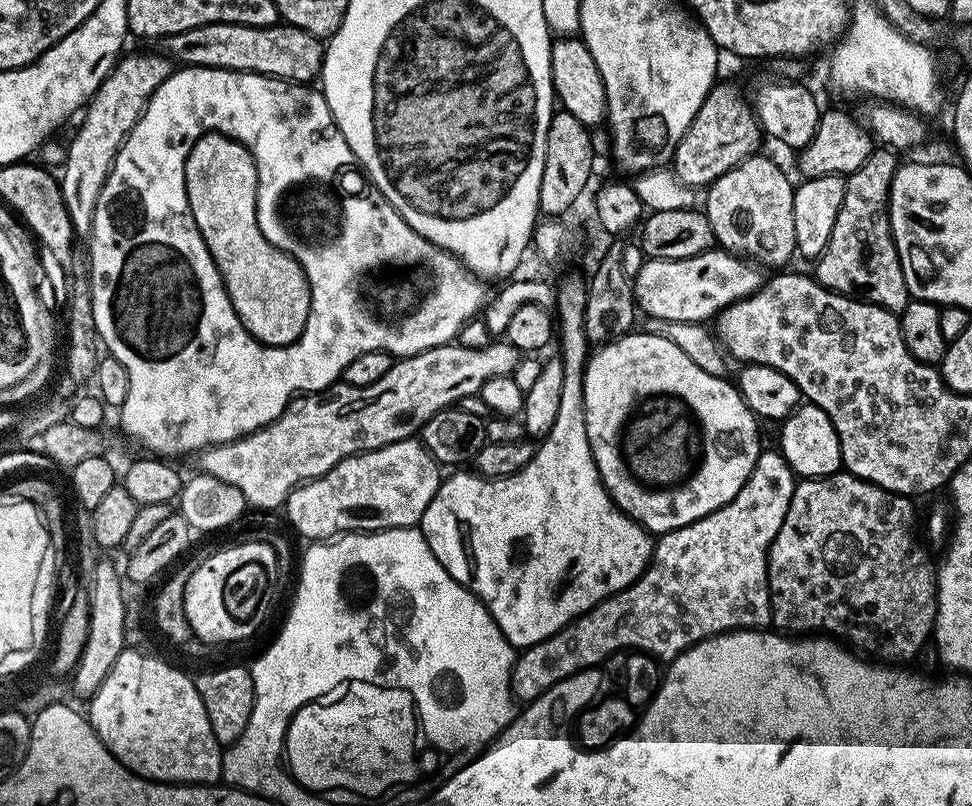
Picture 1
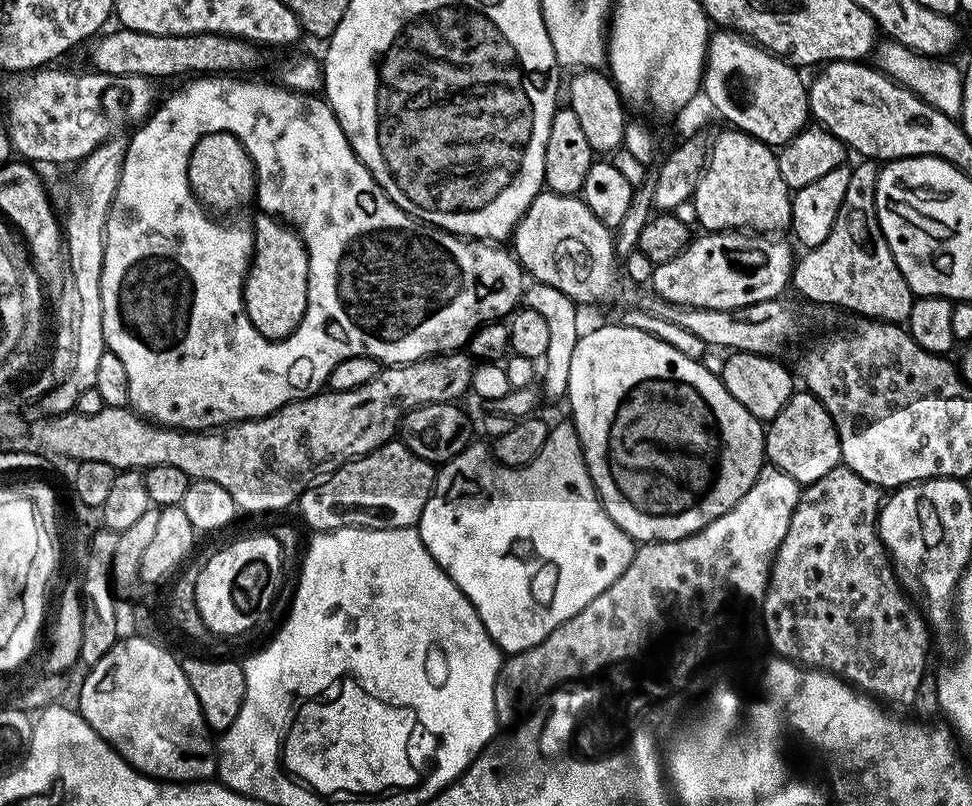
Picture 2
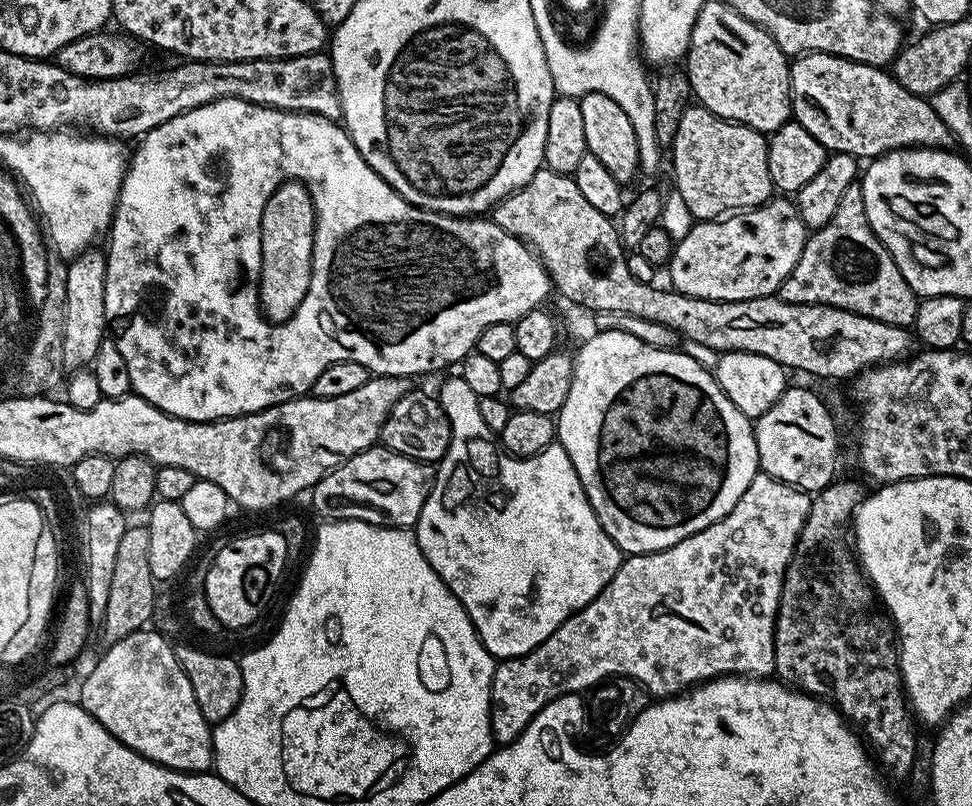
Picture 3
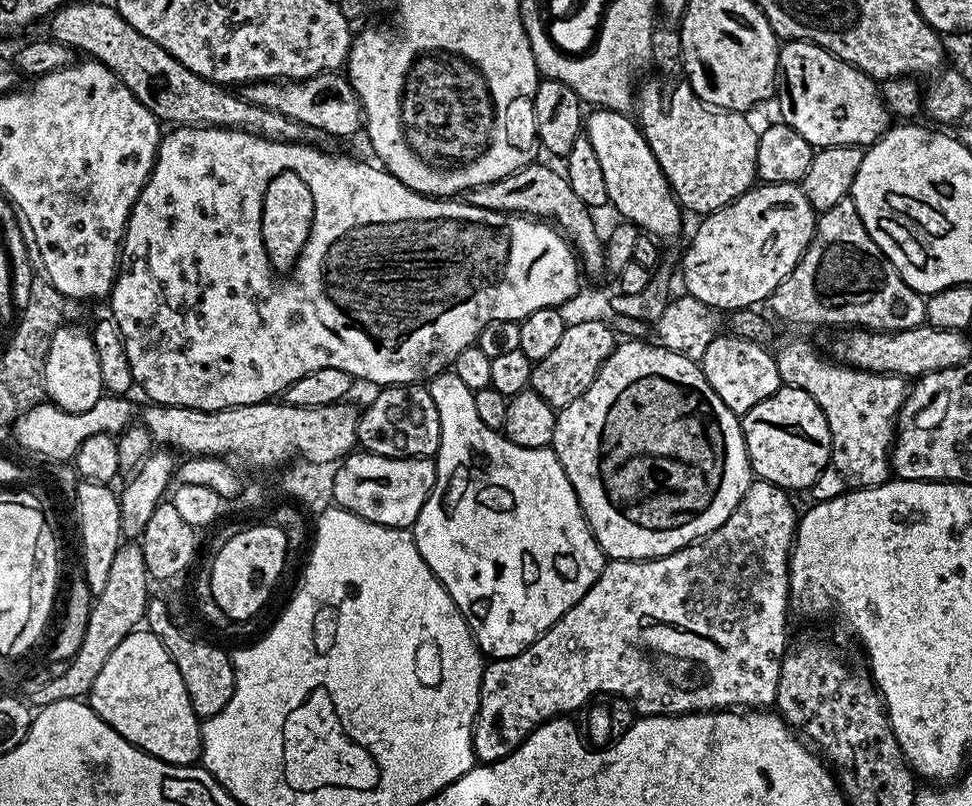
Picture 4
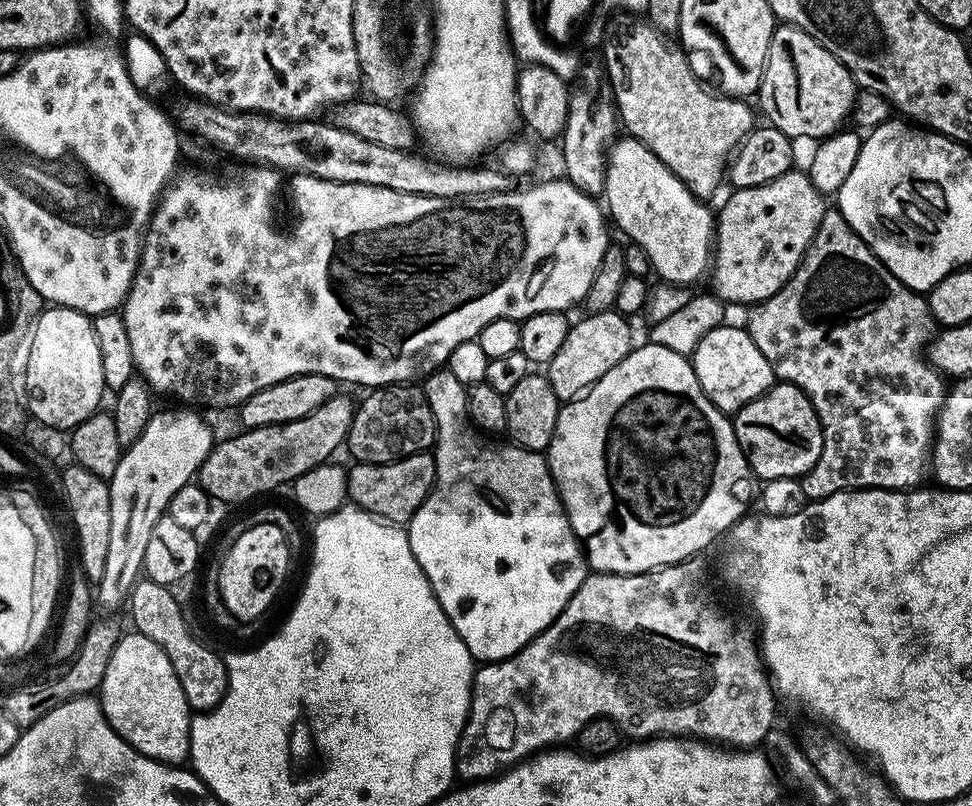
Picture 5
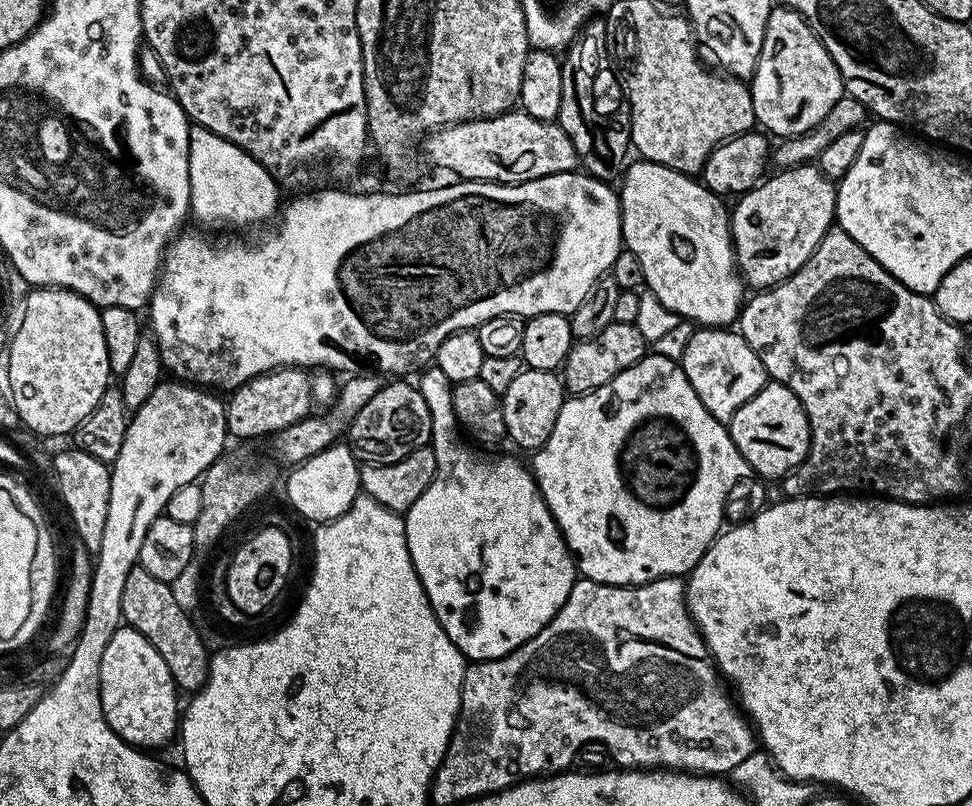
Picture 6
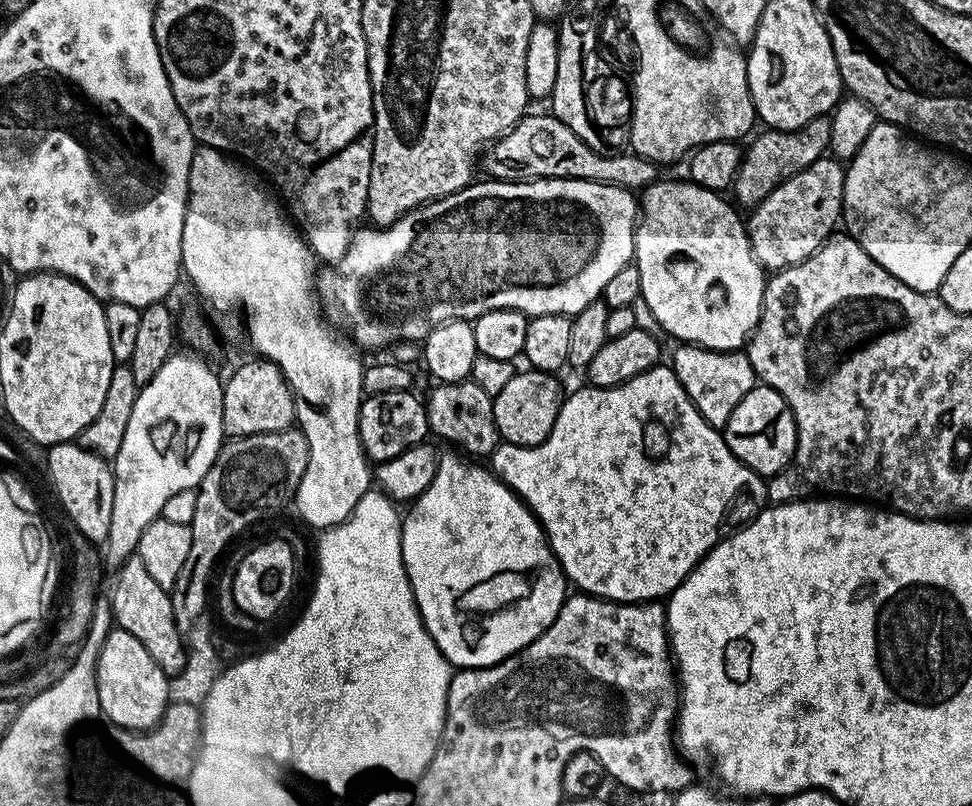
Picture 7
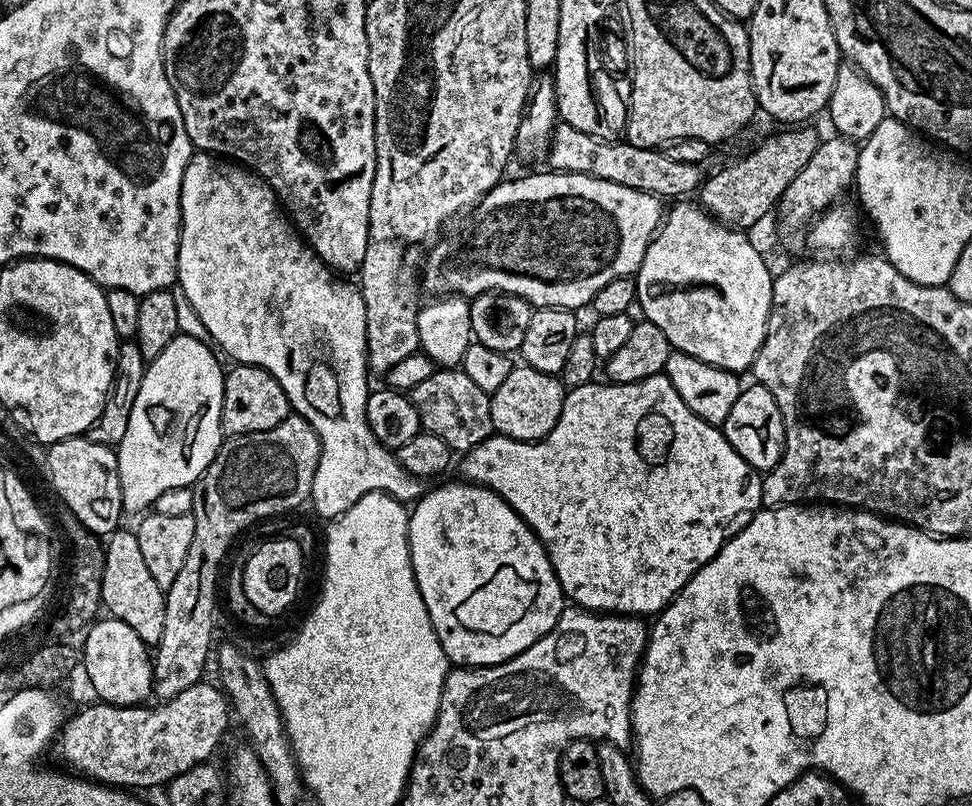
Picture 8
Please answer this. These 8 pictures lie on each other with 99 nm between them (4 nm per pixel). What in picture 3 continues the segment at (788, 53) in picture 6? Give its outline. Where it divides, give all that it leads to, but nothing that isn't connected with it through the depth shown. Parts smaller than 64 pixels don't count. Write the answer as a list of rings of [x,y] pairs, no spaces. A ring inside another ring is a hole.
[[[805,52],[804,55],[795,57],[790,64],[790,94],[792,95],[792,115],[795,120],[802,126],[806,126],[806,130],[810,130],[810,134],[814,138],[818,138],[818,142],[822,142],[822,146],[827,148],[829,153],[845,152],[857,158],[875,158],[885,156],[887,152],[897,152],[899,148],[943,148],[951,149],[954,144],[952,131],[946,126],[946,122],[942,122],[942,118],[938,118],[938,114],[934,114],[934,106],[931,99],[919,96],[918,94],[910,94],[910,90],[906,90],[906,86],[902,86],[894,77],[891,71],[884,68],[875,68],[869,64],[859,64],[853,60],[847,60],[841,56],[831,56],[825,52]]]

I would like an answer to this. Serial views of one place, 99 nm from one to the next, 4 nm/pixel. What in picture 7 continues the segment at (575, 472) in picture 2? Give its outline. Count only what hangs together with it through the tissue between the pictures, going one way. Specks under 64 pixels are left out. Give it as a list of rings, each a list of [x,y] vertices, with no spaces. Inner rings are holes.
[[[456,450],[441,451],[434,482],[409,507],[400,530],[402,562],[420,617],[438,650],[456,670],[489,668],[530,646],[554,623],[570,592],[536,515],[495,472],[480,464]]]

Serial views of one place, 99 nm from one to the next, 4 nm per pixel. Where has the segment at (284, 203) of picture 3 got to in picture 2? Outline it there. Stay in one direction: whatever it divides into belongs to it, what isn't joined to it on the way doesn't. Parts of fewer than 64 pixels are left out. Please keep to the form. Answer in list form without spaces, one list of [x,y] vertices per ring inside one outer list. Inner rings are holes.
[[[260,214],[254,220],[252,263],[244,278],[244,309],[258,334],[268,340],[285,340],[308,312],[308,252],[295,228],[283,220]]]

